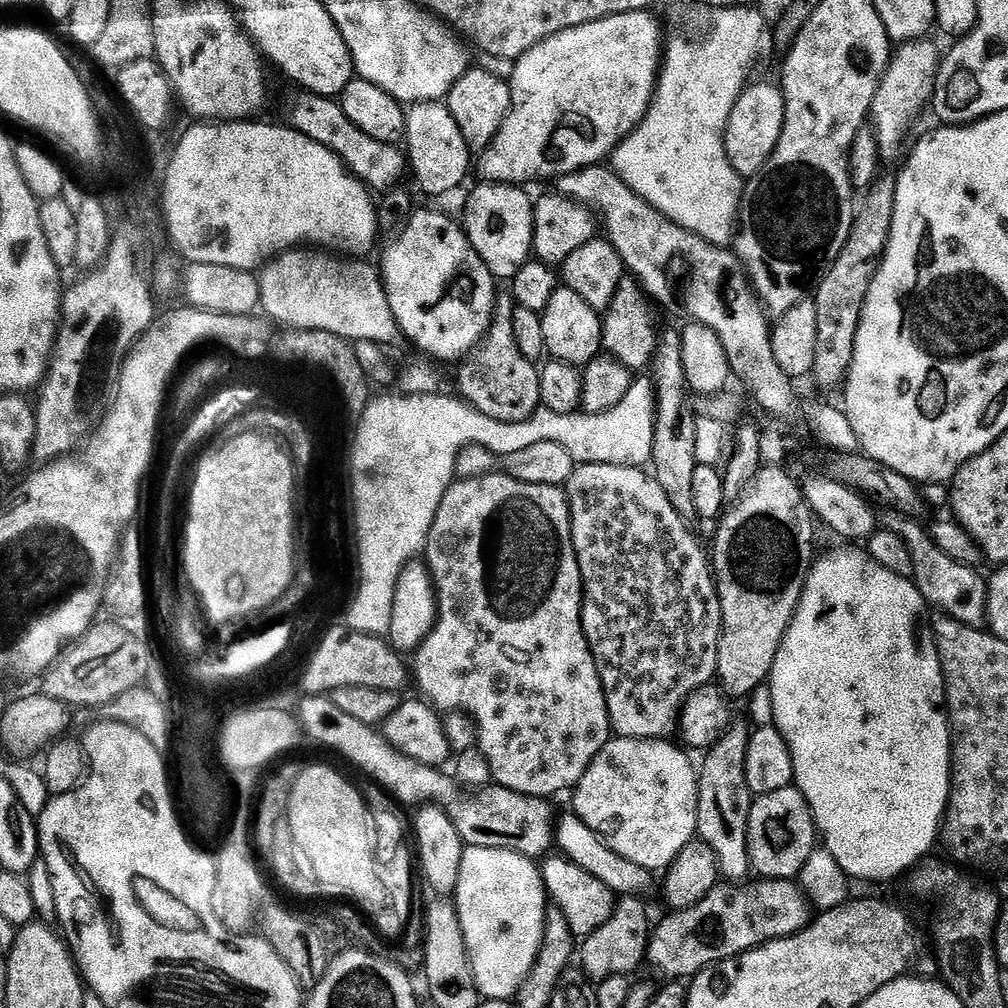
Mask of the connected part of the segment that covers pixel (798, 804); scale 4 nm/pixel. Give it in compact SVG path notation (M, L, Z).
M789 786L774 790L774 794L755 797L749 810L747 839L751 871L757 877L795 881L806 860L818 848L812 808L799 788Z

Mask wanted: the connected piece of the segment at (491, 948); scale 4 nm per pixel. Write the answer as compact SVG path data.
M465 847L454 903L481 997L511 1001L530 974L530 966L534 966L544 933L544 916L550 907L541 869L510 849Z

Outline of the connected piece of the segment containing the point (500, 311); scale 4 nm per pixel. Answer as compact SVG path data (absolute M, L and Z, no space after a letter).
M497 295L496 312L488 333L480 341L475 352L459 365L460 392L467 403L482 414L500 422L522 422L529 420L540 403L540 368L514 342L513 297Z

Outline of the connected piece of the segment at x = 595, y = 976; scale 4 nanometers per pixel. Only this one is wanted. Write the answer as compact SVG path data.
M622 896L616 901L616 909L610 918L594 934L583 937L578 948L578 964L584 969L589 981L599 982L611 976L628 976L641 963L645 963L648 954L650 923L645 901L638 896Z

